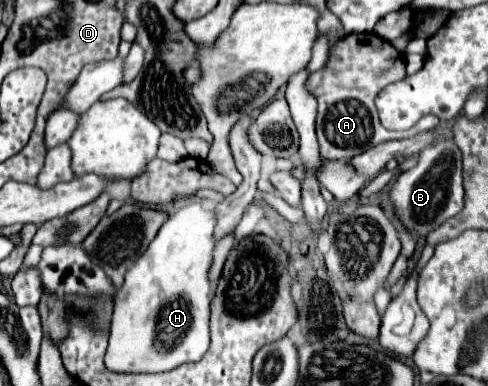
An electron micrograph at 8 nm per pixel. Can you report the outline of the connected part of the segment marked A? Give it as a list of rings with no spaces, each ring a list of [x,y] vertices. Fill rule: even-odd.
[[[350,34],[348,38],[342,38],[336,44],[336,50],[330,52],[328,66],[314,72],[306,82],[306,90],[318,100],[316,136],[320,154],[324,158],[348,160],[366,152],[366,146],[374,148],[388,140],[410,138],[418,132],[436,128],[440,124],[436,116],[424,116],[414,124],[414,128],[408,128],[404,132],[386,130],[380,124],[378,112],[374,112],[374,98],[384,86],[388,86],[390,82],[398,82],[404,76],[404,54],[400,54],[390,42],[384,42],[376,34]]]

